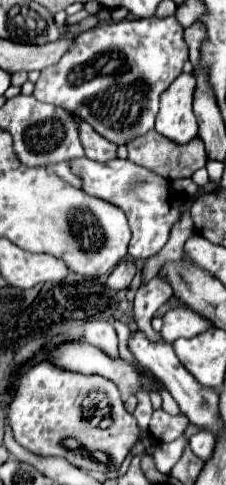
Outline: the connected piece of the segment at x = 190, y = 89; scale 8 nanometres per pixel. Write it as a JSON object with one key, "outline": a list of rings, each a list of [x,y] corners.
{"outline":[[[182,73],[164,91],[156,117],[156,131],[176,143],[188,143],[198,135],[198,123],[192,111],[196,81],[192,73]]]}

